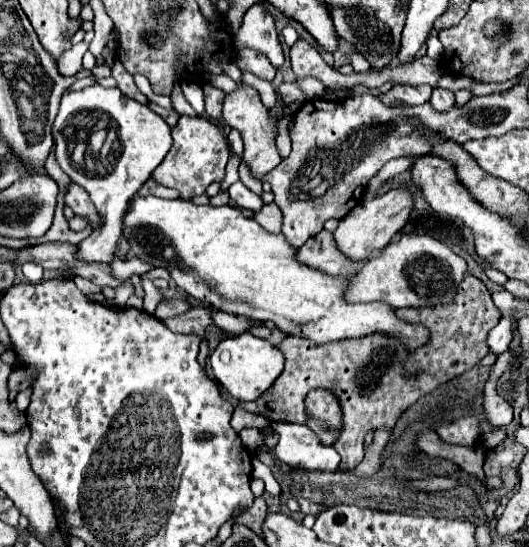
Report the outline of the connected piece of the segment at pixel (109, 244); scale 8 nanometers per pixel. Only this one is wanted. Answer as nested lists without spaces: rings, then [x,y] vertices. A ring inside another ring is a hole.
[[[99,83],[85,87],[81,91],[63,91],[59,113],[53,123],[53,139],[55,139],[55,159],[59,167],[71,177],[73,183],[81,185],[91,201],[95,203],[99,215],[101,215],[101,225],[97,231],[93,231],[85,241],[79,243],[77,257],[83,261],[101,261],[101,263],[111,263],[115,245],[121,237],[121,217],[127,211],[129,199],[143,187],[143,183],[151,177],[155,167],[163,161],[167,151],[173,145],[171,139],[171,127],[157,115],[153,113],[147,105],[137,103],[123,95],[119,87],[105,89]],[[65,127],[75,127],[93,131],[97,127],[107,131],[105,147],[99,153],[99,161],[87,161],[85,171],[79,171],[73,161],[71,161],[71,147],[63,129]]]

